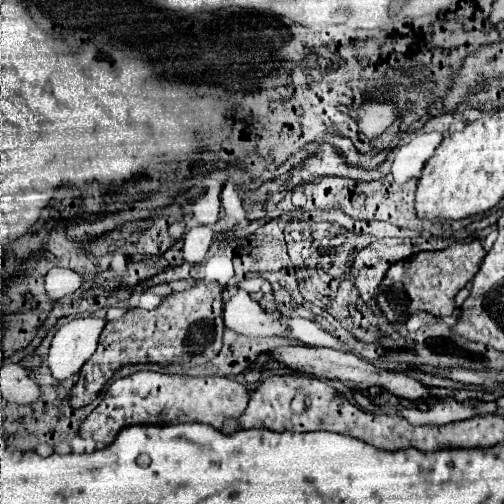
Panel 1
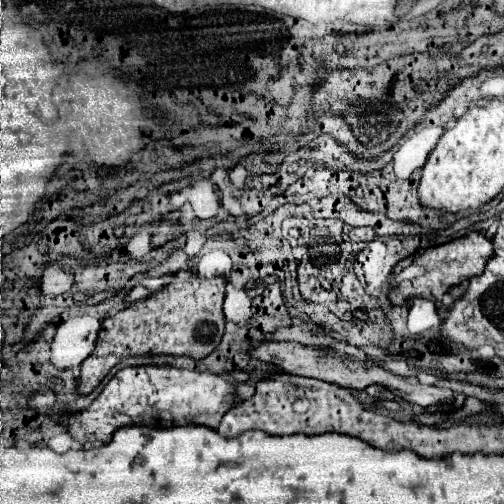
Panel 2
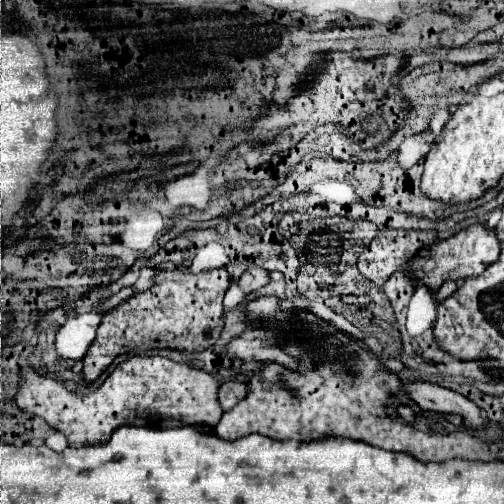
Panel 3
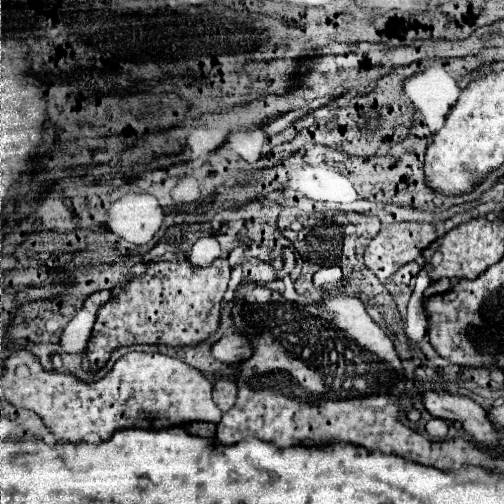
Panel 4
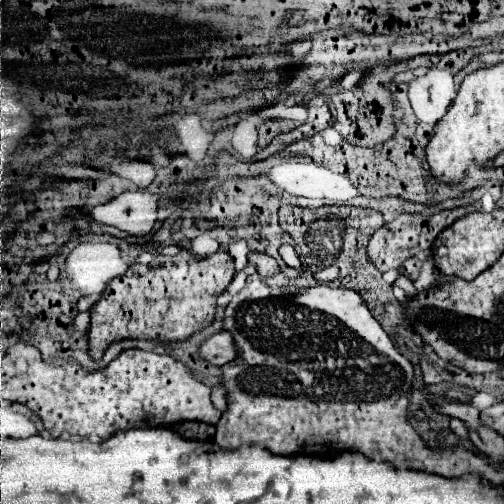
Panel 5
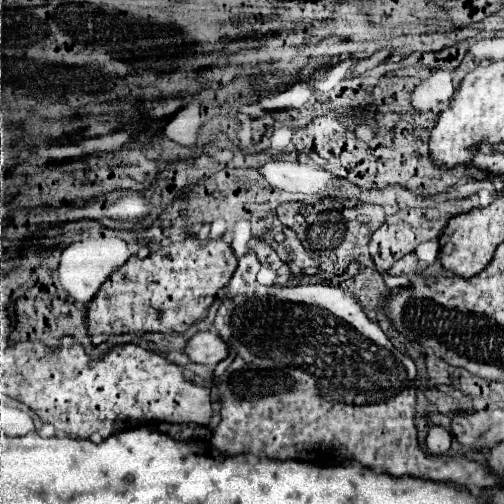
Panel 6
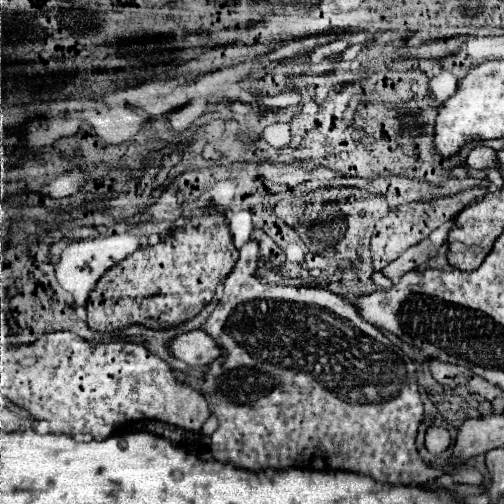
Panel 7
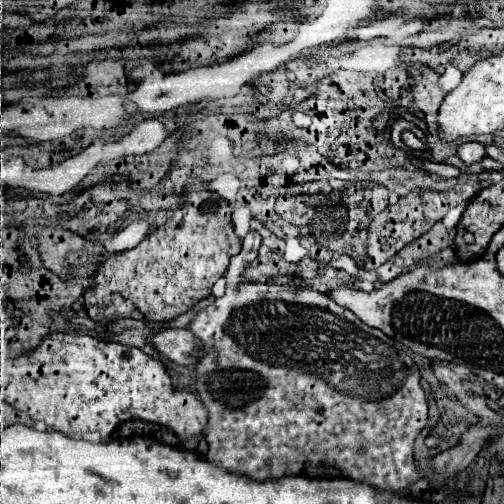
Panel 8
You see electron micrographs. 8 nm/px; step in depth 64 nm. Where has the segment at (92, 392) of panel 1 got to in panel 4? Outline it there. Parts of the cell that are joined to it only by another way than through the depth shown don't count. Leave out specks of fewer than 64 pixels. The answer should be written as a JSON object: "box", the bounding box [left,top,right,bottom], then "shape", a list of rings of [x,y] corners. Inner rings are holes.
{"box":[86,258,230,370],"shape":[[[216,258],[206,268],[196,268],[190,260],[160,260],[148,264],[144,276],[130,276],[120,294],[98,308],[96,324],[88,340],[86,356],[94,370],[106,364],[112,350],[130,344],[188,346],[208,338],[220,320],[220,300],[230,282],[228,258]]]}

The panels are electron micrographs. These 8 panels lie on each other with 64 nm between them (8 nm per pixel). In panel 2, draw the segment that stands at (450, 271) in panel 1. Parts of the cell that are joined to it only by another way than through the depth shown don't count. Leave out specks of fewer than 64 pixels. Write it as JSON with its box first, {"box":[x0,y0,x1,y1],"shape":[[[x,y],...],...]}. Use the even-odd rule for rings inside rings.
{"box":[390,232,494,306],"shape":[[[470,232],[462,238],[454,238],[442,246],[432,246],[432,248],[426,248],[424,254],[418,252],[416,254],[416,264],[420,266],[426,266],[426,274],[420,276],[420,278],[404,278],[402,272],[406,270],[406,260],[400,262],[396,268],[394,268],[394,288],[390,292],[390,300],[394,304],[402,304],[402,300],[408,300],[408,298],[414,298],[414,296],[426,296],[428,300],[432,300],[436,306],[440,306],[440,300],[442,300],[442,294],[454,286],[454,284],[460,284],[472,276],[478,276],[484,266],[486,266],[486,260],[490,260],[494,254],[494,244],[492,240],[482,234],[482,232]]]}

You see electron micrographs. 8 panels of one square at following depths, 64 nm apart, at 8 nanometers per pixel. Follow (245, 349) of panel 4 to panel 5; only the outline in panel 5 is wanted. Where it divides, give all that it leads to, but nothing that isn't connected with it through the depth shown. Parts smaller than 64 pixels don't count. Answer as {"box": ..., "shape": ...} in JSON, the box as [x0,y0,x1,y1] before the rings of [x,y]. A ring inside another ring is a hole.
{"box":[198,332,236,366],"shape":[[[218,332],[218,334],[212,334],[210,338],[206,338],[200,348],[198,348],[198,354],[204,362],[208,364],[214,364],[214,366],[222,366],[230,360],[234,360],[236,356],[236,350],[234,350],[234,340],[228,332]]]}

